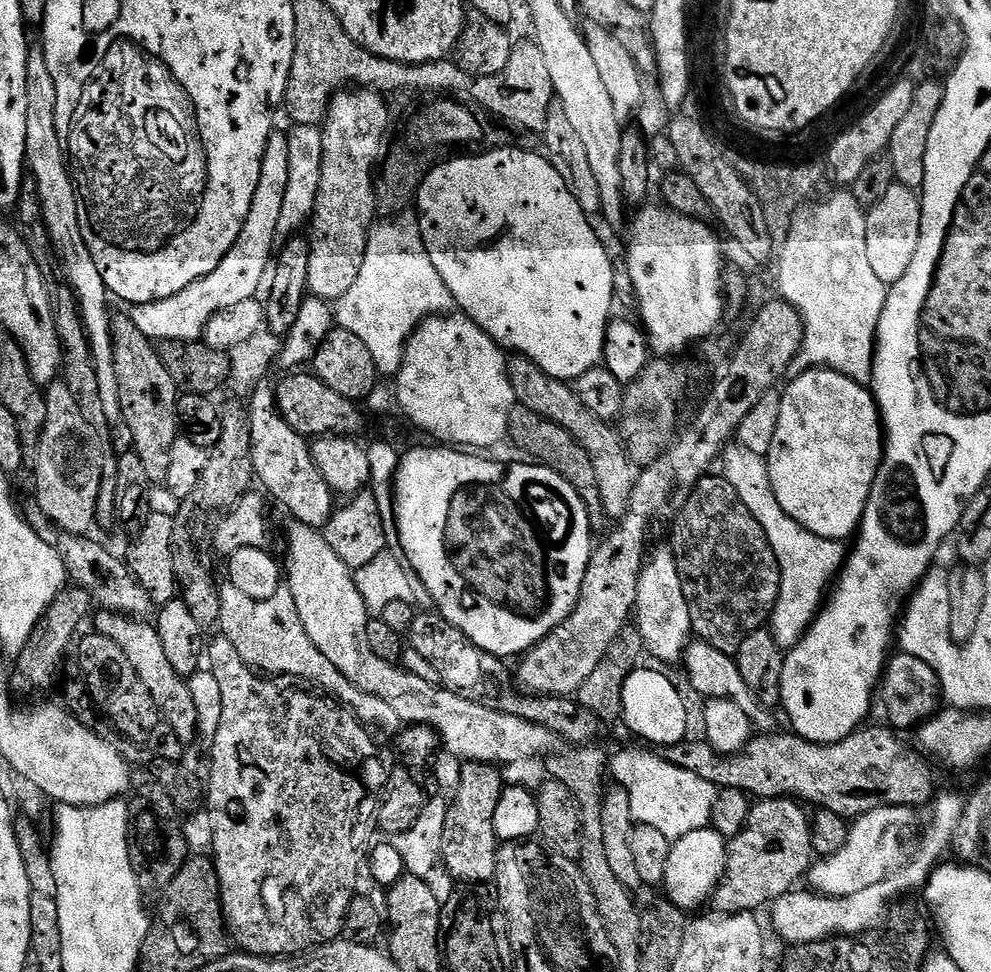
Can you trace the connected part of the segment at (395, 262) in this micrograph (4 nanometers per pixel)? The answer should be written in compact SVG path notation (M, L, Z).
M401 214L380 223L368 232L362 270L354 286L335 305L334 320L370 350L370 358L374 358L381 377L395 378L402 366L404 345L414 329L430 316L451 313L456 308L456 300L446 282L442 282L442 274L434 270L434 262L430 262L419 219L412 214Z

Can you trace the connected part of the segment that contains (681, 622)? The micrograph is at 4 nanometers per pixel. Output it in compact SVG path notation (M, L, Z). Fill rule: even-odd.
M664 546L655 552L656 549L647 557L638 578L634 626L642 634L647 655L661 660L664 664L672 664L683 657L684 649L690 643L690 637L693 635L692 619L671 547Z

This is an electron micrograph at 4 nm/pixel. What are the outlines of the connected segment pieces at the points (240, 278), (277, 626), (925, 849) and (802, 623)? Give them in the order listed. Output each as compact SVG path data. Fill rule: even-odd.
M280 130L273 131L262 158L262 170L258 178L258 190L254 190L254 202L250 202L250 214L246 214L246 222L238 234L231 250L224 255L222 262L210 274L194 281L186 290L178 290L170 298L162 298L149 304L133 304L130 315L134 326L146 334L153 342L162 340L199 341L204 328L222 310L230 306L238 306L238 302L246 302L257 295L260 283L265 283L274 260L272 243L278 240L278 218L282 218L282 202L286 198L286 186L290 178L290 150L287 135Z
M227 582L221 583L218 591L220 594L219 631L226 638L230 638L230 642L234 642L234 650L242 654L249 668L264 674L295 676L300 682L313 680L317 684L315 685L317 689L325 688L320 690L327 693L329 697L335 698L341 705L351 708L352 713L365 726L377 724L380 728L401 727L398 714L394 714L393 708L387 702L382 702L382 698L374 694L366 694L358 690L358 686L351 684L346 674L342 674L338 666L334 666L334 662L330 662L330 658L326 658L326 654L322 654L322 650L318 650L318 646L310 642L310 634L306 634L302 626L298 606L294 606L294 598L287 586L278 589L274 598L265 600L246 598L242 590Z
M941 791L939 795L931 801L932 825L928 828L928 833L920 840L920 849L916 852L916 857L909 859L903 868L893 872L882 882L874 886L866 886L853 896L842 896L833 898L821 896L811 890L793 890L785 896L779 896L772 901L770 911L772 911L772 928L788 943L788 946L797 944L813 944L818 940L827 940L833 936L855 936L868 934L873 931L876 923L883 921L887 917L894 902L899 896L904 896L907 892L923 889L924 883L928 881L928 876L933 868L941 863L940 856L945 851L949 851L952 843L952 836L956 832L958 822L964 813L963 795L956 792Z
M739 442L729 443L722 453L722 475L738 494L738 498L754 514L758 526L766 534L780 567L780 593L778 602L772 608L770 631L774 642L781 650L787 650L800 641L800 637L808 630L808 625L816 618L830 589L834 577L844 567L846 548L839 540L827 540L821 536L810 534L790 514L778 506L774 492L770 486L768 461L763 456L746 450Z

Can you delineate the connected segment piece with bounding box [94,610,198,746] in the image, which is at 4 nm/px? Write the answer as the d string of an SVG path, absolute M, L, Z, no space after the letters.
M97 611L94 616L96 620L95 631L102 636L109 636L118 646L118 650L124 652L124 657L134 666L134 674L150 690L154 698L154 706L160 711L160 718L163 723L178 734L178 738L186 745L192 746L198 740L198 712L194 710L194 698L190 698L190 690L185 677L178 675L174 666L166 659L162 638L158 638L155 627L151 623L140 618L122 616L118 612Z

